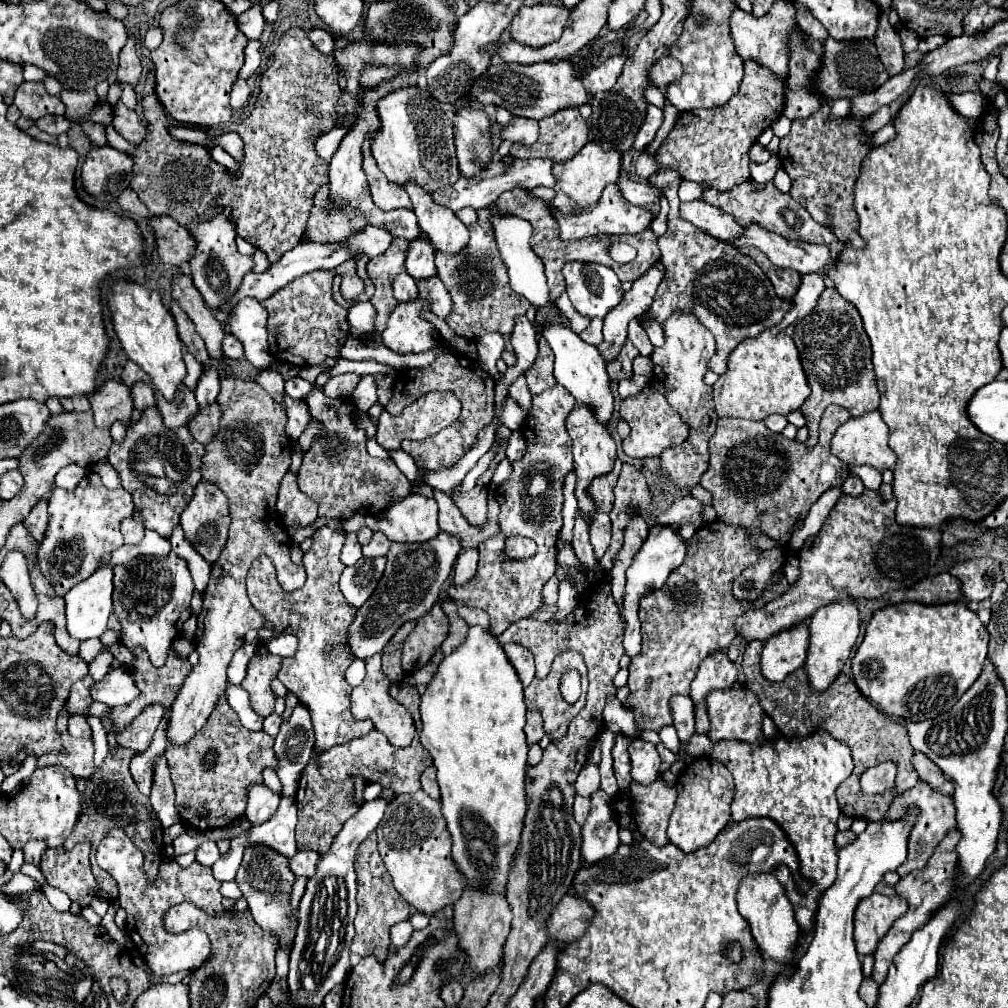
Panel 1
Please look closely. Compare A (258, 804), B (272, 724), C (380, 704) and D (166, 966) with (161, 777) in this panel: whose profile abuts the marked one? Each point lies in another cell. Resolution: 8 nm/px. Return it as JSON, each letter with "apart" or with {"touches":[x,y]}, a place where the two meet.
{"A":"apart","B":"apart","C":"apart","D":"apart"}

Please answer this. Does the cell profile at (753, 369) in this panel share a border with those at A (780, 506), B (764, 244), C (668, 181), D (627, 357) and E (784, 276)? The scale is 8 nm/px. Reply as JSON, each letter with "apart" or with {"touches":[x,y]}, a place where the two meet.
{"A":{"touches":[740,418]},"B":{"touches":[817,272]},"C":{"touches":[755,336]},"D":"apart","E":{"touches":[798,287]}}

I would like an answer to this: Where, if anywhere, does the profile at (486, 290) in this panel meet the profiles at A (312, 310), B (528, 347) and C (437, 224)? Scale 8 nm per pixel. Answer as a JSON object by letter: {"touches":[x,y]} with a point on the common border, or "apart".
{"A":"apart","B":{"touches":[513,323]},"C":{"touches":[461,251]}}

